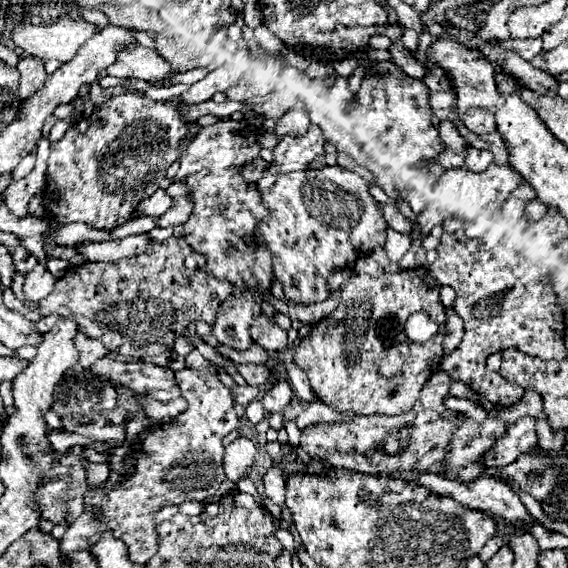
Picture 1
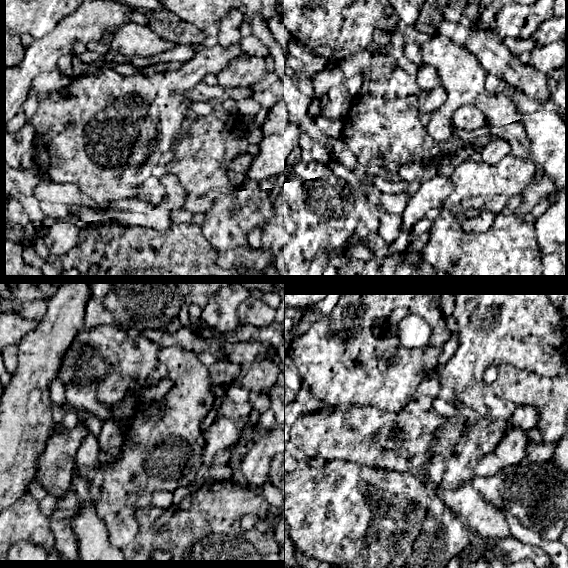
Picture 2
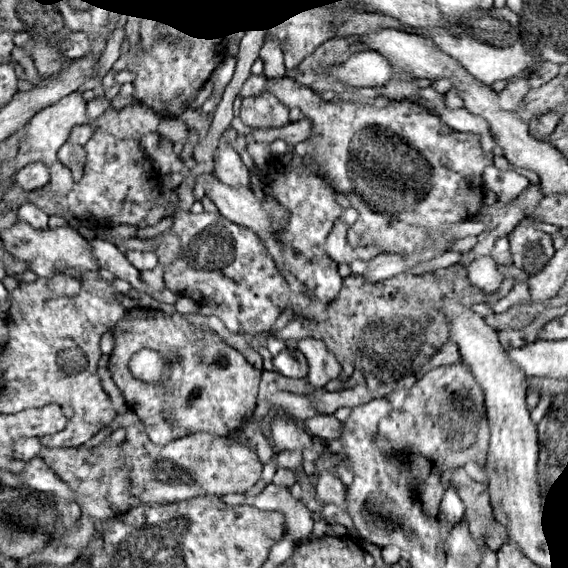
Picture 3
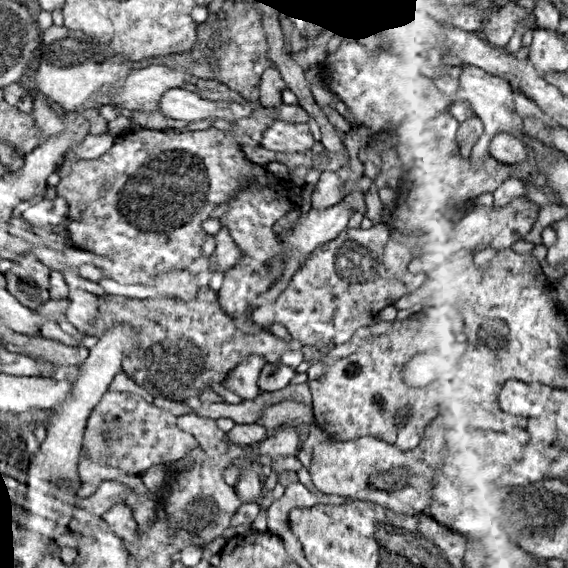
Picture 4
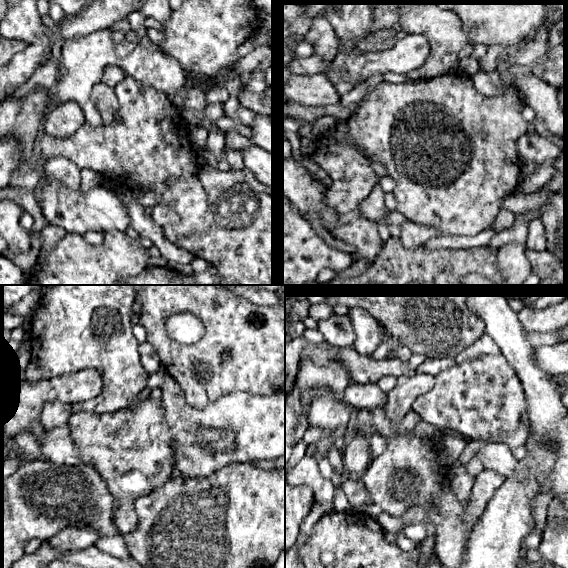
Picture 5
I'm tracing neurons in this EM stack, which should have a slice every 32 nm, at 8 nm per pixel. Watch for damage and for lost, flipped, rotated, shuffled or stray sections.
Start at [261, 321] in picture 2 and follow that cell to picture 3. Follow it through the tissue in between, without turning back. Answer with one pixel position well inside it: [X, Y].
[291, 363]

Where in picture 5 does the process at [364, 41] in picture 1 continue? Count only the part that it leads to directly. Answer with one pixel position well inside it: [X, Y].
[201, 37]

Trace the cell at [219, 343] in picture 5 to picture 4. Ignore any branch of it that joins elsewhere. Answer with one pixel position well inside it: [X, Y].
[359, 394]

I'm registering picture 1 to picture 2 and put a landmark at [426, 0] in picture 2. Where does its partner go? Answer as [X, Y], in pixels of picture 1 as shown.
[427, 2]

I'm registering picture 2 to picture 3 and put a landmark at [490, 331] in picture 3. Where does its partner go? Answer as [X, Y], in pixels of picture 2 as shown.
[55, 299]

